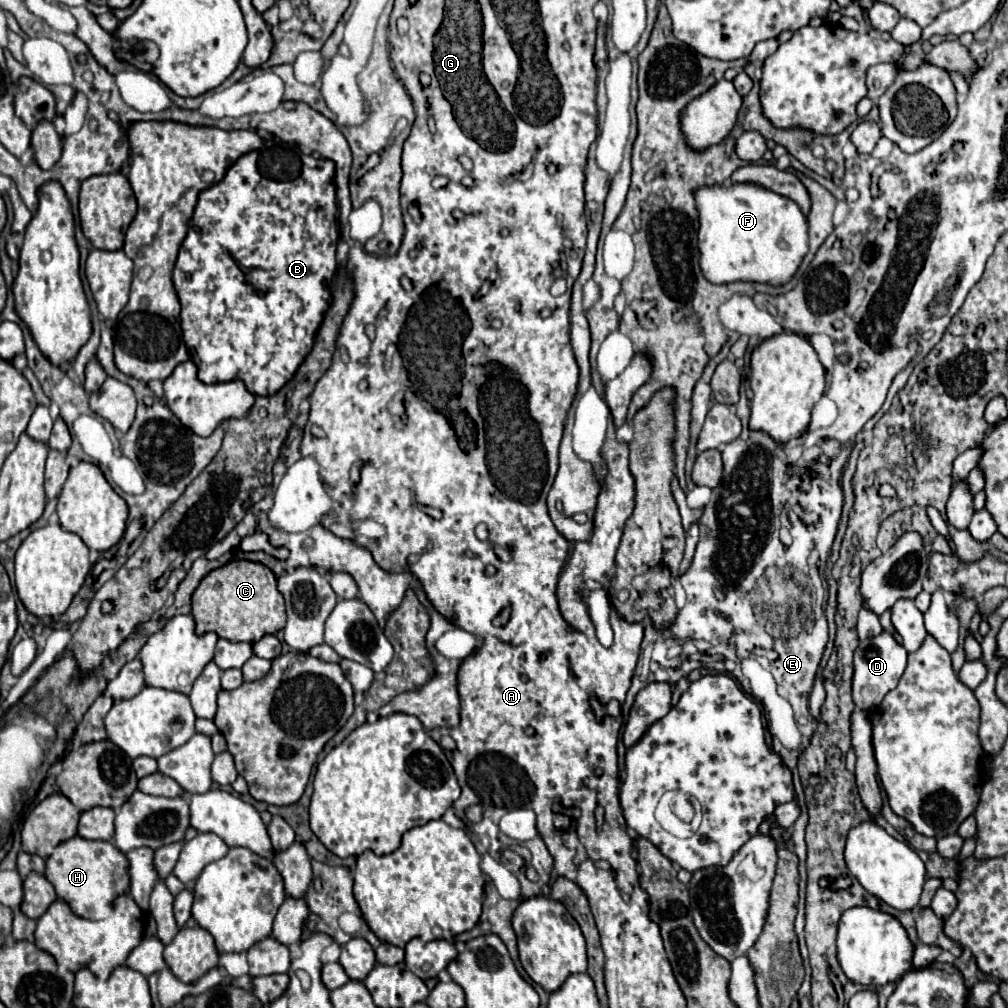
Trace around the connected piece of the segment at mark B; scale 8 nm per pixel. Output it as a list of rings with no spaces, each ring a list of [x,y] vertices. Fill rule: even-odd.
[[[264,144],[262,148],[240,156],[240,160],[236,160],[232,168],[228,168],[220,184],[214,184],[206,188],[204,192],[200,192],[198,204],[194,208],[194,216],[190,220],[188,234],[180,246],[180,254],[172,272],[172,281],[182,304],[180,320],[182,320],[184,342],[186,342],[190,360],[198,366],[198,378],[202,382],[216,384],[216,382],[242,380],[250,394],[272,396],[298,372],[300,364],[304,362],[304,356],[308,356],[308,352],[312,350],[314,336],[324,320],[324,312],[328,312],[332,304],[332,294],[326,288],[328,280],[334,276],[338,268],[338,262],[336,262],[336,244],[338,244],[336,188],[334,188],[332,178],[334,178],[334,164],[330,160],[300,154],[298,150],[286,144]]]

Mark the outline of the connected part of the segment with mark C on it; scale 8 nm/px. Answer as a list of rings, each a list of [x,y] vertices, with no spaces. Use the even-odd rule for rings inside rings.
[[[232,560],[206,578],[192,594],[192,616],[196,622],[196,634],[216,632],[230,642],[254,644],[266,634],[276,634],[286,624],[284,598],[276,588],[276,576],[260,562]]]

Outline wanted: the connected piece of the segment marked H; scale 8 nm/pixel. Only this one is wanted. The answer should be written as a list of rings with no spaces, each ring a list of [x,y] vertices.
[[[74,836],[54,848],[46,860],[44,874],[60,900],[64,900],[72,912],[80,918],[92,918],[98,910],[112,910],[116,898],[128,894],[128,858],[112,842],[92,842]]]

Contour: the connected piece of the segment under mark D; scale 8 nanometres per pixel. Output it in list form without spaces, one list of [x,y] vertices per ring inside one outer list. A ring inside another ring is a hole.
[[[880,634],[878,638],[870,638],[858,644],[854,652],[854,684],[852,684],[852,700],[856,708],[870,712],[874,710],[884,696],[896,688],[904,668],[906,668],[906,656],[908,652],[888,634]]]

